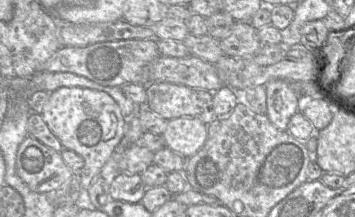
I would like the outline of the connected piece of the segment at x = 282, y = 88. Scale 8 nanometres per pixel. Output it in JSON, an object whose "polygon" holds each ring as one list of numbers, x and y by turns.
{"polygon":[[271,80,264,87,267,104,265,115,275,127,287,131,289,120,298,111,297,95,290,82,285,80]]}

